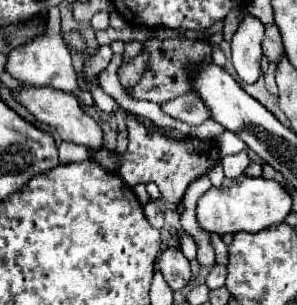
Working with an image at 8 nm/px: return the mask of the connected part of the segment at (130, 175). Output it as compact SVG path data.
M132 115L126 117L126 127L128 127L130 145L128 145L128 151L122 155L124 161L122 161L118 175L130 187L134 187L140 181L142 183L154 181L160 187L160 193L166 201L180 203L186 187L196 177L207 174L216 163L209 158L209 151L213 145L216 145L210 140L201 140L191 135L185 136L182 140L166 139L160 133L154 133L154 131L148 131L146 127L142 127L140 121L134 119Z

